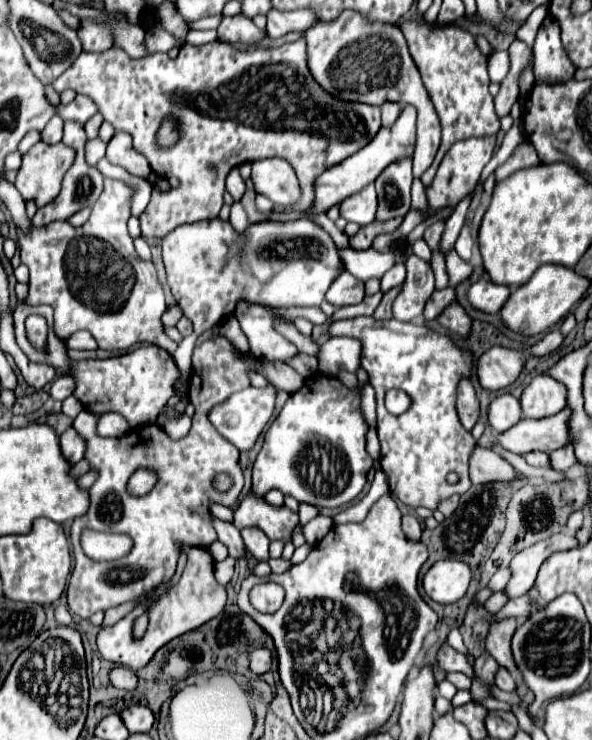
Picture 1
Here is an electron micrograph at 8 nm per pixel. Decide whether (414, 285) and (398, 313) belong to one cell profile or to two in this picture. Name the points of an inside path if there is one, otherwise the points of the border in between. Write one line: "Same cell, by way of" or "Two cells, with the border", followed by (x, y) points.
Same cell, by way of (408, 300)

